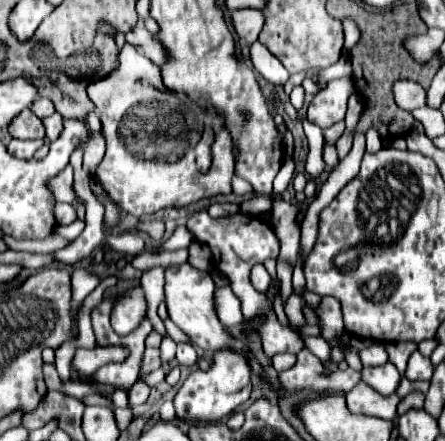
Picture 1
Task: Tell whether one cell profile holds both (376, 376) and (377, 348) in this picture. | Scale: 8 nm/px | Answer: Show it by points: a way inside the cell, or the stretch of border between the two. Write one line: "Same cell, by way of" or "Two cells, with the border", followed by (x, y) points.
Two cells, with the border (363, 366), (382, 366), (385, 365), (388, 361)

